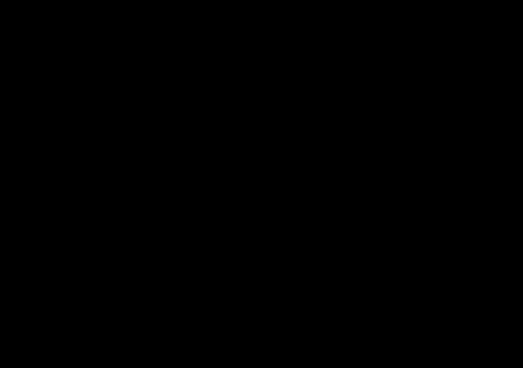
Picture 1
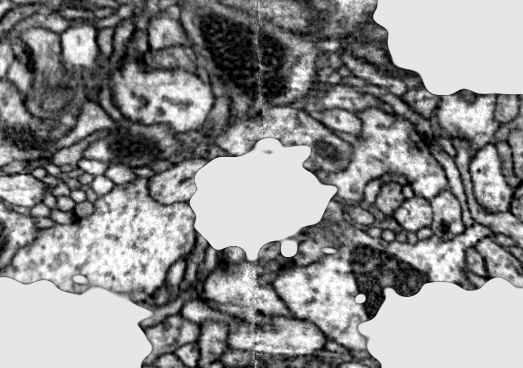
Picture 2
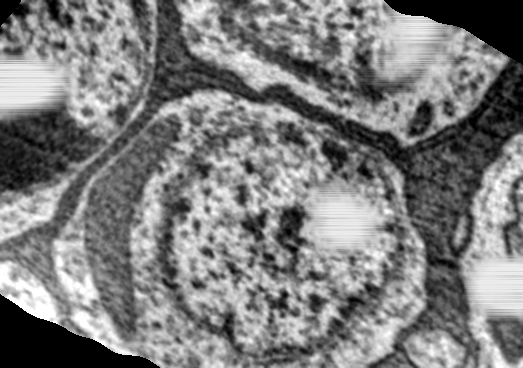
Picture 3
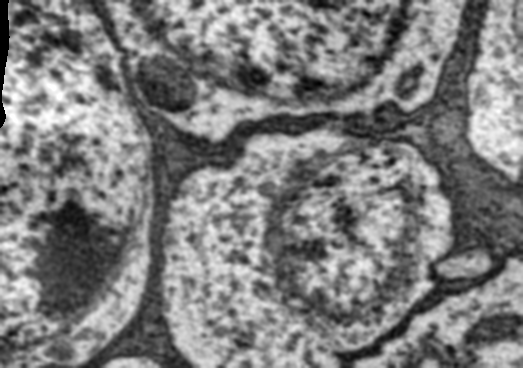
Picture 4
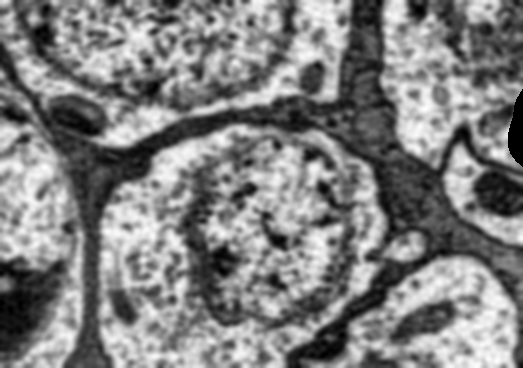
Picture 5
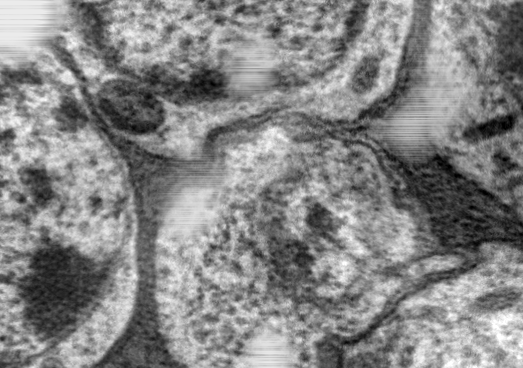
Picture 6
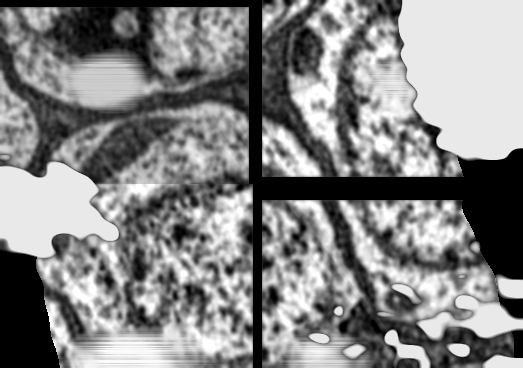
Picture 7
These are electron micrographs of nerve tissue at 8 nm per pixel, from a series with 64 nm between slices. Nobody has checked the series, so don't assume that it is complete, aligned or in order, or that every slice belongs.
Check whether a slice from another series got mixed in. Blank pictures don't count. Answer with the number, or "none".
2

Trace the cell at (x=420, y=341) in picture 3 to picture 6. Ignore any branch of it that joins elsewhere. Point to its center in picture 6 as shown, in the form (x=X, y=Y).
(x=437, y=264)

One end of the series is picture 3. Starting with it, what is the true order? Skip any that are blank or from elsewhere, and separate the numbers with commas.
3, 7, 5, 4, 6

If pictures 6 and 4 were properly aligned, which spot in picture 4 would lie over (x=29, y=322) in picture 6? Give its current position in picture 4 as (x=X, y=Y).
(x=45, y=299)

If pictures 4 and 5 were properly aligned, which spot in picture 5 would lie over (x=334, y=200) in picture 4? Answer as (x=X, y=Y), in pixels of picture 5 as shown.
(x=255, y=210)

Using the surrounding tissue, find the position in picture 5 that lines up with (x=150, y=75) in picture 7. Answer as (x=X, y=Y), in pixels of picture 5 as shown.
(x=61, y=269)

